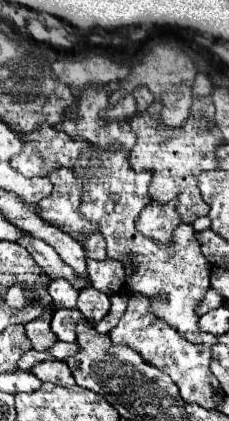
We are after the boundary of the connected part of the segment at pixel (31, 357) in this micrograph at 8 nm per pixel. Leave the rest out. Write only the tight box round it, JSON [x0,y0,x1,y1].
[19,350,49,372]

